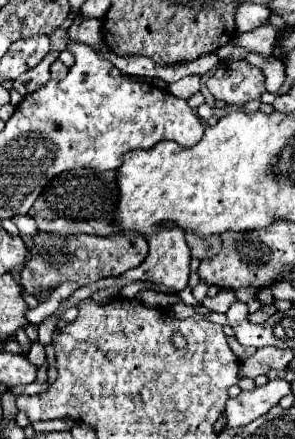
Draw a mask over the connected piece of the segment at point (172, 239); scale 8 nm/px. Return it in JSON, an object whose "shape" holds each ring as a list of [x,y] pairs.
{"shape":[[[162,227],[158,233],[150,235],[148,237],[148,245],[150,245],[150,251],[148,251],[148,257],[144,259],[144,263],[132,271],[126,271],[124,275],[119,277],[111,277],[99,280],[90,285],[82,286],[78,288],[68,298],[62,300],[58,307],[58,311],[63,312],[67,309],[76,306],[80,301],[92,296],[96,291],[115,286],[124,287],[132,281],[150,281],[150,283],[158,283],[162,285],[164,289],[168,289],[170,293],[180,293],[186,285],[188,285],[188,275],[190,275],[190,249],[186,245],[186,239],[184,239],[184,233],[178,229],[178,227]]]}

